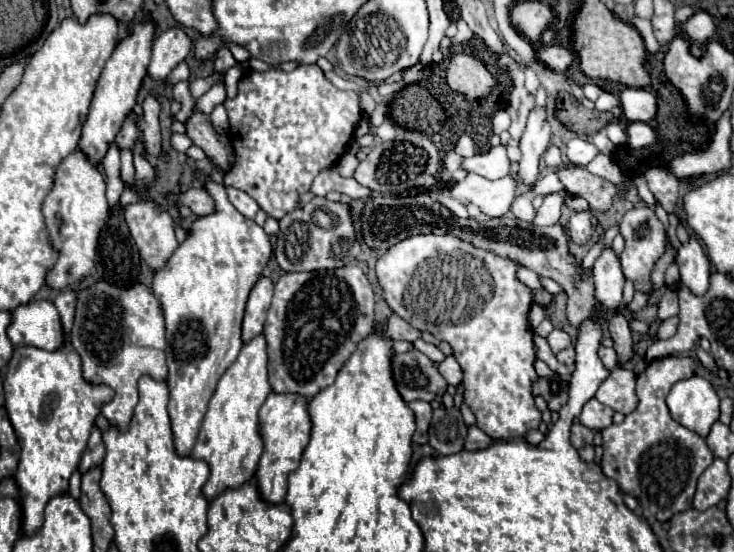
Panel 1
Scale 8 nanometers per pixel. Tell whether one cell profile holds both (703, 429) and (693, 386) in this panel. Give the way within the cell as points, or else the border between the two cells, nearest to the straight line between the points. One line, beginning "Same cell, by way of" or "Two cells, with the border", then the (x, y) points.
Same cell, by way of (702, 407)

